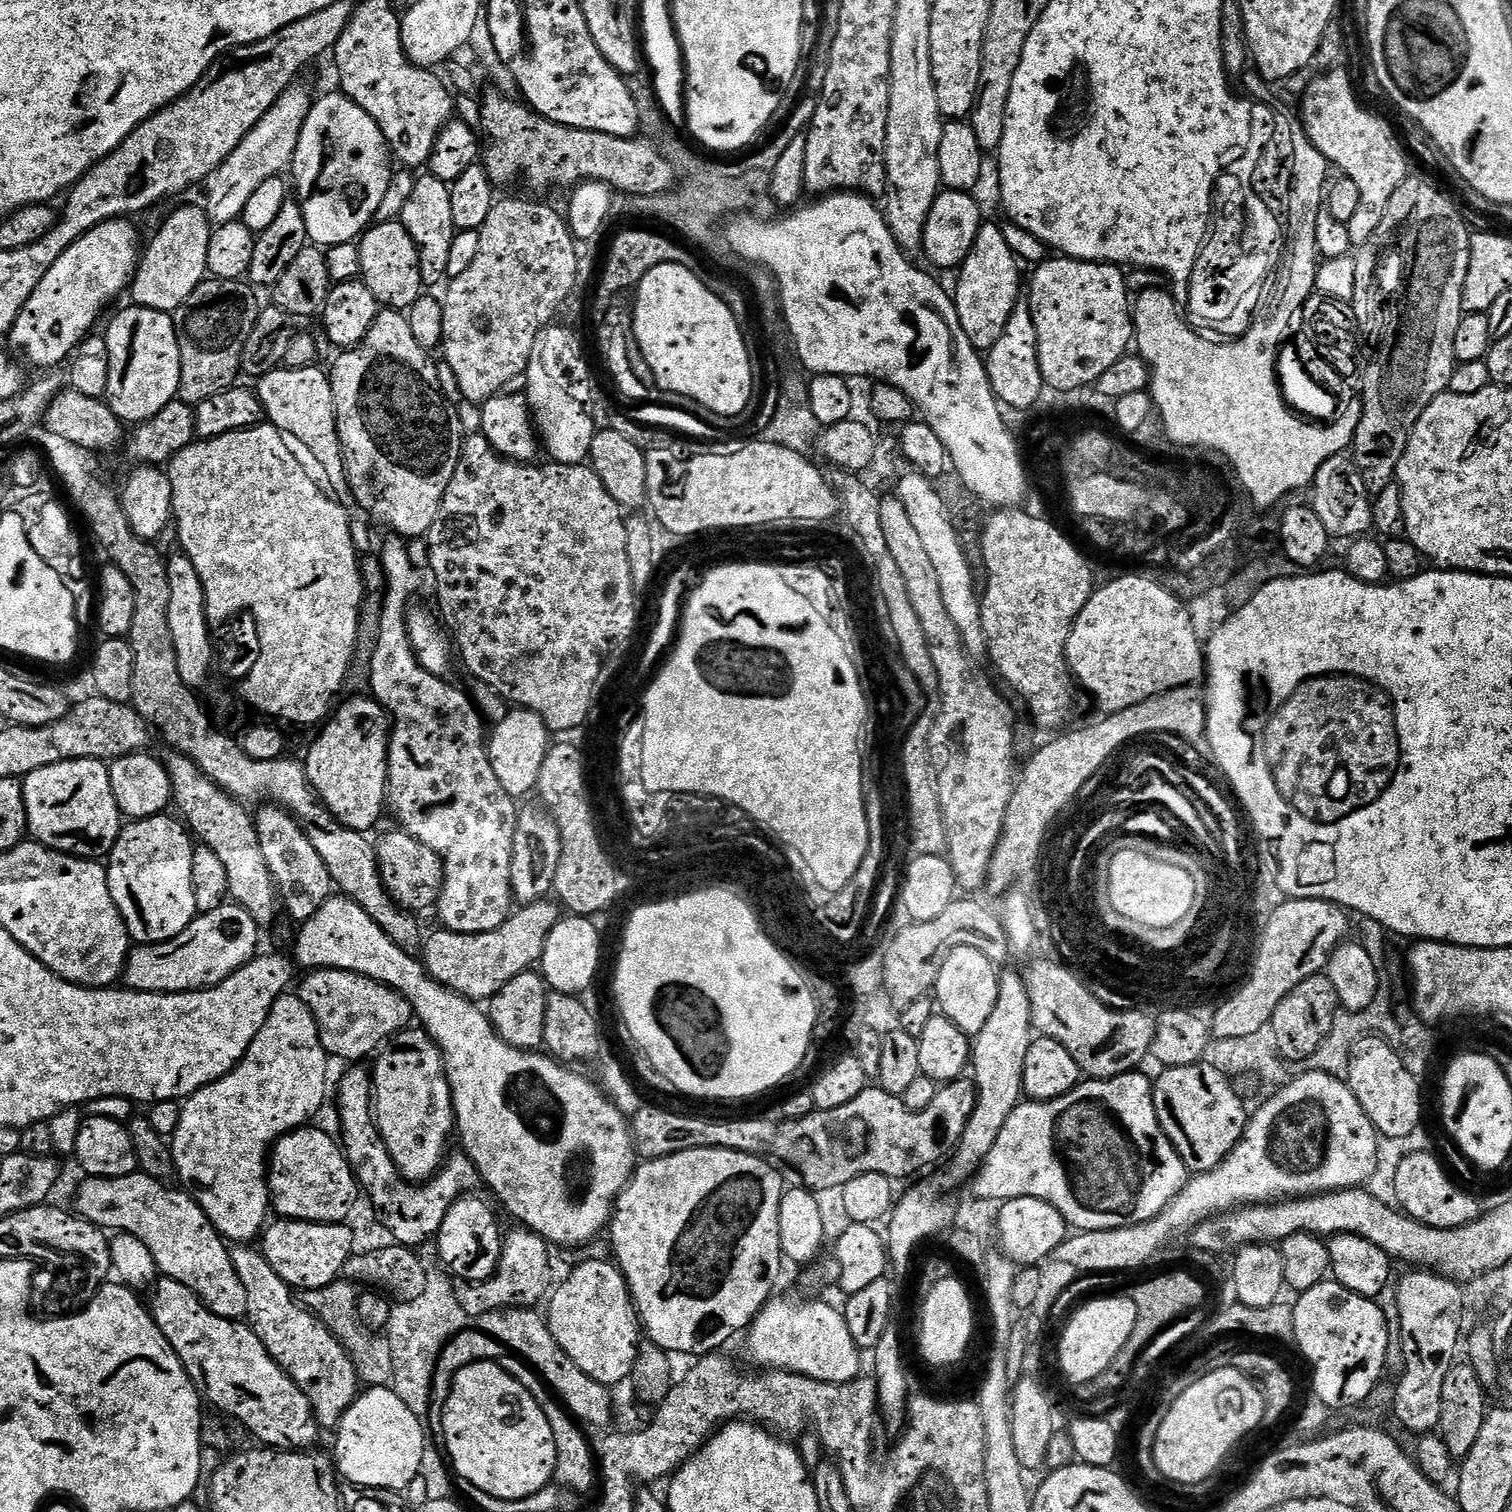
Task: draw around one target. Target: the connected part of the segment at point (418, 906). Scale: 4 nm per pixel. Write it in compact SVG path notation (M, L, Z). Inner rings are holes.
M395 831L386 833L375 845L380 876L384 880L386 892L401 909L420 914L423 908L440 903L440 895L444 889L444 857L410 833Z

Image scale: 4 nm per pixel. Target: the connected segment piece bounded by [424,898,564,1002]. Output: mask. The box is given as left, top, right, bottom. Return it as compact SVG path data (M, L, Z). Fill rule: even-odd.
M545 898L519 907L498 930L466 934L440 928L425 941L425 968L440 984L447 985L461 996L477 1002L489 1001L502 986L539 961L550 930L563 914L563 907L555 899Z

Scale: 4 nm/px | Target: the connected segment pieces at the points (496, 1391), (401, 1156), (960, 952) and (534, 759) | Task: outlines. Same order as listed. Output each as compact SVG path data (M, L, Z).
M473 1359L472 1364L458 1370L453 1379L449 1400L442 1413L444 1419L444 1442L450 1468L457 1477L469 1480L480 1492L492 1500L518 1502L527 1496L538 1494L553 1483L558 1462L558 1446L552 1436L552 1422L545 1414L531 1387L518 1380L511 1371L492 1360Z
M401 1031L398 1036L401 1048L396 1068L400 1072L372 1072L374 1123L400 1175L406 1180L423 1182L432 1179L443 1168L450 1152L448 1139L454 1136L458 1123L452 1082L447 1071L420 1072L423 1068L434 1067L441 1059L436 1041L423 1031L410 1031Z
M960 945L942 968L941 976L935 984L935 995L943 1015L948 1016L955 1024L969 1034L979 1034L986 1026L990 1014L1000 997L1002 972L998 964L985 954L981 947Z
M527 706L517 707L517 712L509 711L491 729L488 740L488 760L494 766L494 772L498 774L498 780L502 786L514 798L521 798L528 791L535 789L540 782L542 762L546 758L550 747L550 729L545 724L543 717L533 712Z

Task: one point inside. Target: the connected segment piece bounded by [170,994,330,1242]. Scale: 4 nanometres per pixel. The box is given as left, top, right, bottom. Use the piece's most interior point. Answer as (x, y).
(227, 1131)

